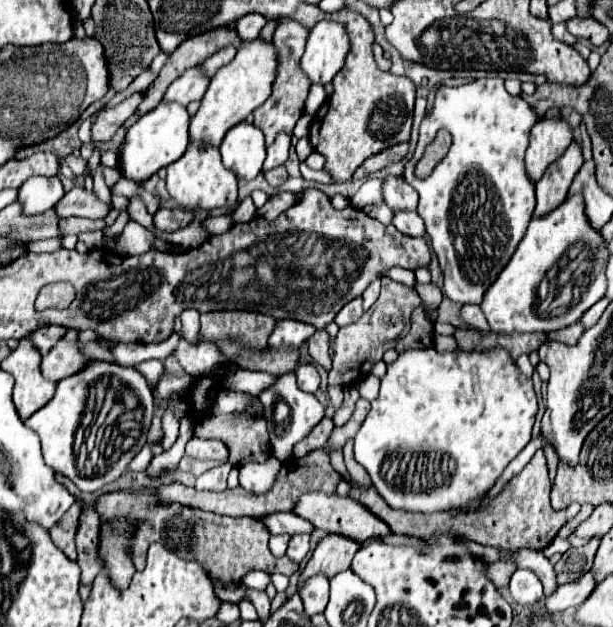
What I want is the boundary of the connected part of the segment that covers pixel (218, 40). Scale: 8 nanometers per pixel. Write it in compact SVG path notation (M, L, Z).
M220 26L216 30L208 30L204 34L192 36L188 40L184 40L168 58L168 62L164 64L164 68L160 70L158 78L154 80L154 84L148 88L146 98L142 100L142 106L138 106L138 114L146 114L152 108L156 108L160 104L160 98L164 94L164 90L180 76L184 74L188 68L200 64L204 58L212 56L216 50L224 48L224 46L236 46L240 48L244 44L244 40L238 36L234 26Z

